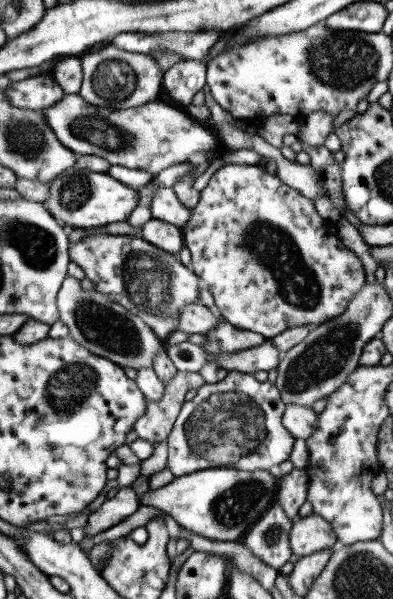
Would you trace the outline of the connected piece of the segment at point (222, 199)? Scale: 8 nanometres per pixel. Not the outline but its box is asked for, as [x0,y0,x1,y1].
[181,163,365,339]

